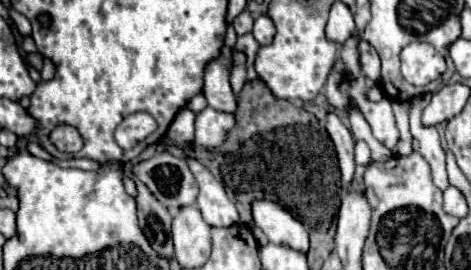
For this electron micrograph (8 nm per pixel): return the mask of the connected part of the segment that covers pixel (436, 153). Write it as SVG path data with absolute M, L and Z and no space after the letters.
M423 93L423 95L415 97L413 101L409 101L409 107L411 107L409 123L411 123L411 135L421 143L419 153L431 165L435 185L441 191L445 191L449 187L449 181L447 181L447 169L445 169L445 151L441 147L439 133L437 133L437 129L425 129L421 125L421 109L429 103L429 95L431 93Z

